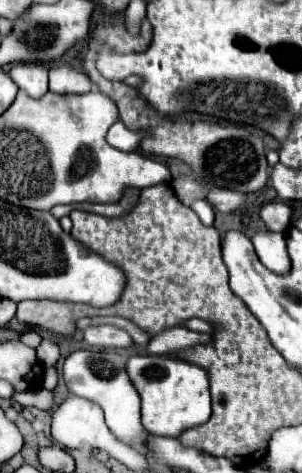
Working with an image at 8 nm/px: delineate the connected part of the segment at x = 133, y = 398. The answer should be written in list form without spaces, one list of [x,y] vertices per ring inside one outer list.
[[[108,349],[76,351],[68,355],[68,359],[64,361],[64,381],[74,395],[90,399],[104,411],[108,429],[118,439],[126,439],[122,443],[138,449],[140,453],[148,451],[150,433],[144,429],[140,421],[140,395],[136,387],[130,383],[130,377],[126,375],[126,357]]]

